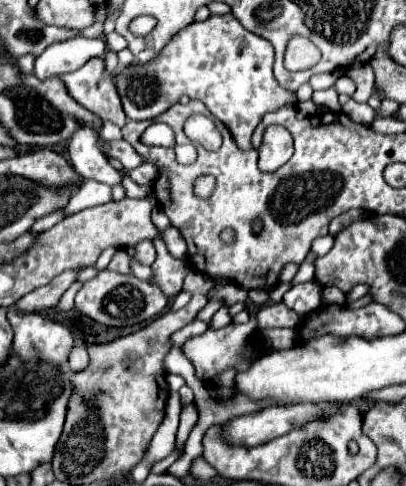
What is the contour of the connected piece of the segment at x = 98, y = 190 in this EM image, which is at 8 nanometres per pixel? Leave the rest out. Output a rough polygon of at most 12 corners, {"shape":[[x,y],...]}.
{"shape":[[83,181],[65,213],[111,201],[111,187]]}

